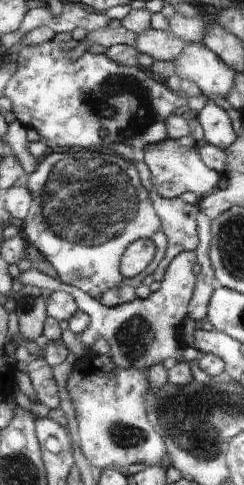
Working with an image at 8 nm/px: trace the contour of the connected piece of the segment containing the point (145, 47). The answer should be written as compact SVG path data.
M148 27L146 32L140 32L136 36L135 48L138 52L144 52L144 54L152 56L154 60L166 62L166 60L176 60L180 56L182 48L184 46L190 46L190 44L204 46L203 40L200 40L200 42L184 42L184 40L176 38L170 30L168 32L162 32Z

